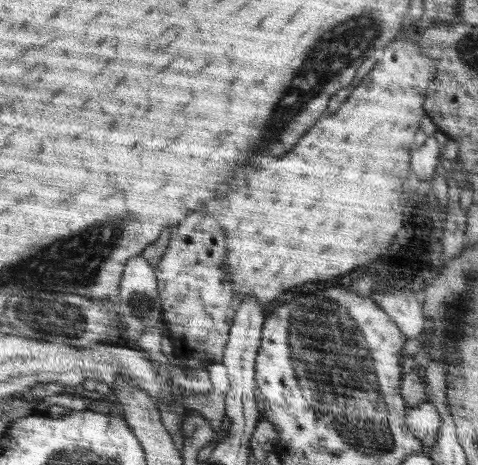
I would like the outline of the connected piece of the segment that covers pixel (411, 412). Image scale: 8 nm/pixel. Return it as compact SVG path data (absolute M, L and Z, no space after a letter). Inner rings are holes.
M429 400L408 408L405 421L406 426L410 427L410 432L413 432L423 442L423 445L435 444L442 422L440 422L438 411Z

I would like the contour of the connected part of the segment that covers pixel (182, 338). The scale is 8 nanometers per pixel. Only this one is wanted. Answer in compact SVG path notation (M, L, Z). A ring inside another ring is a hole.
M194 212L190 214L190 218L185 218L180 224L174 226L171 237L169 238L169 248L166 249L165 256L161 258L161 261L156 265L156 278L158 278L158 292L160 292L160 300L162 300L162 306L165 309L166 322L169 324L168 330L172 339L172 346L174 346L174 357L176 360L181 360L184 364L184 370L190 368L207 368L209 364L213 362L222 362L224 352L229 340L229 330L232 328L233 318L236 316L236 310L233 308L233 302L235 298L232 282L228 278L226 272L227 262L227 249L226 231L222 227L218 226L216 220L213 220L210 216L204 212Z

